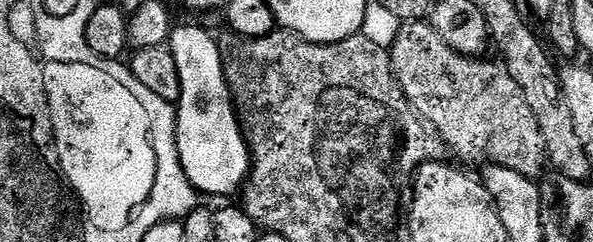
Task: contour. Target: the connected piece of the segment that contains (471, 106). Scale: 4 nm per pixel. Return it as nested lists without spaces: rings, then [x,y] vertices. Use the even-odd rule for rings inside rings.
[[[426,22],[403,23],[394,44],[388,49],[388,55],[390,70],[398,89],[406,95],[406,101],[433,129],[443,145],[463,160],[463,165],[499,164],[501,168],[516,170],[516,174],[521,176],[538,178],[543,175],[546,147],[544,138],[540,138],[540,126],[536,126],[536,117],[532,115],[524,93],[520,86],[516,86],[512,74],[508,74],[505,64],[497,59],[478,60],[482,58],[452,50],[452,46],[448,46],[448,42],[444,42],[444,38],[440,38],[440,34]]]

